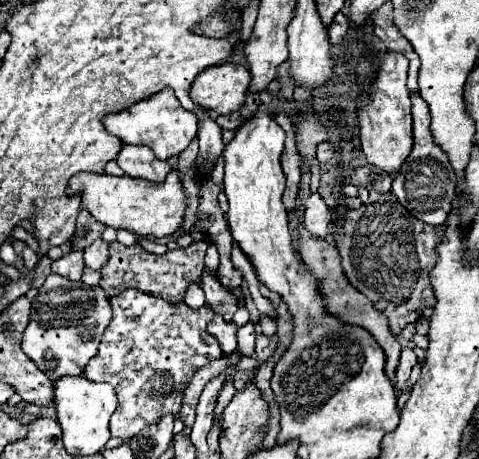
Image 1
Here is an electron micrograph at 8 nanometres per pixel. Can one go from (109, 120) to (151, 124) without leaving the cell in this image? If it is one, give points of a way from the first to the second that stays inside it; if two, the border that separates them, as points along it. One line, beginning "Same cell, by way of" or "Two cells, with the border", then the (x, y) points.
Same cell, by way of (130, 123)

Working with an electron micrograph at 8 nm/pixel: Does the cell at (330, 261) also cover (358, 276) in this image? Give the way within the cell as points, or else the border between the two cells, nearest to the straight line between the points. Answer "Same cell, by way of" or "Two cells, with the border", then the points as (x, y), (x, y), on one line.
Two cells, with the border (329, 237), (336, 242), (341, 257), (341, 266), (348, 281), (360, 293), (368, 297), (378, 311), (386, 315), (390, 331), (396, 336)

